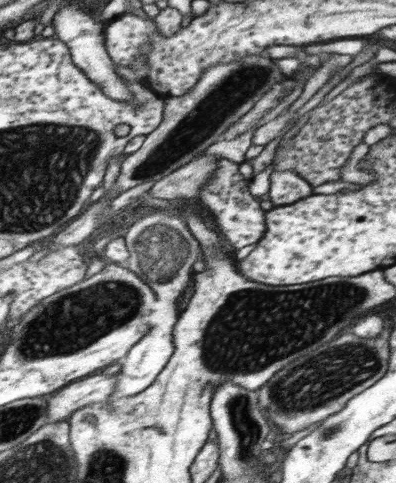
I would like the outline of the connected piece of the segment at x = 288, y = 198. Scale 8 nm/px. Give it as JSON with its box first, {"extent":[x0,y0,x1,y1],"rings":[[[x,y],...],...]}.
{"extent":[269,169,312,206],"rings":[[[291,169],[271,171],[269,175],[269,201],[273,206],[286,206],[304,197],[311,196],[312,186]]]}

